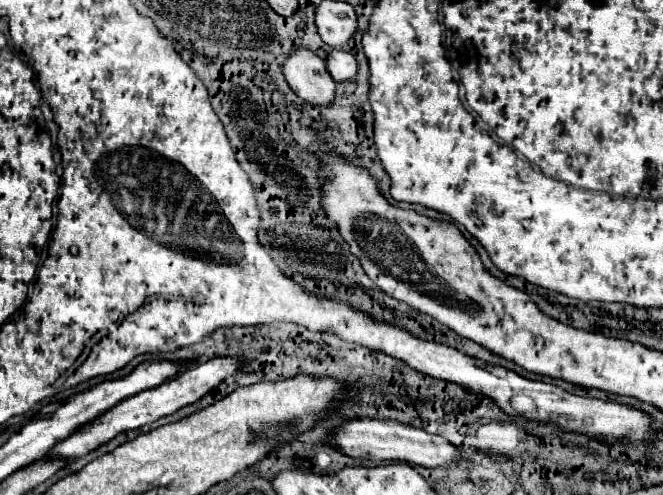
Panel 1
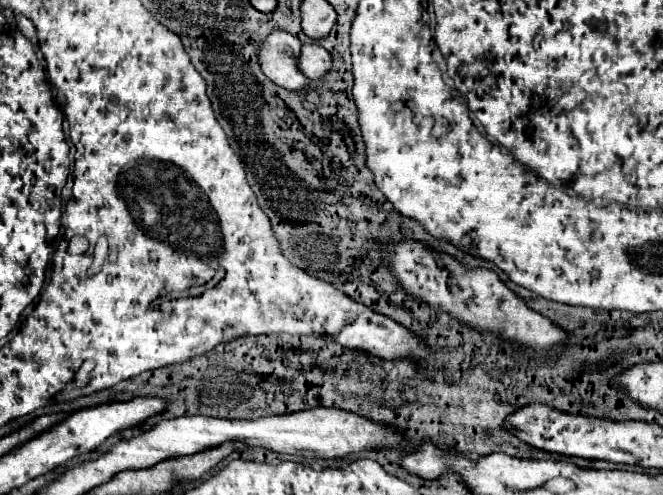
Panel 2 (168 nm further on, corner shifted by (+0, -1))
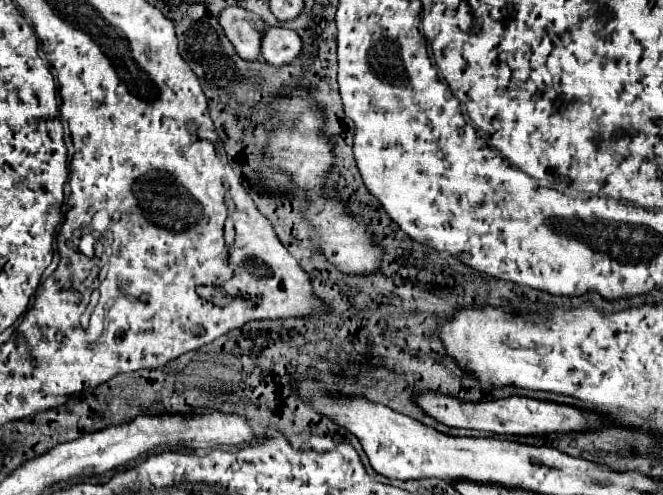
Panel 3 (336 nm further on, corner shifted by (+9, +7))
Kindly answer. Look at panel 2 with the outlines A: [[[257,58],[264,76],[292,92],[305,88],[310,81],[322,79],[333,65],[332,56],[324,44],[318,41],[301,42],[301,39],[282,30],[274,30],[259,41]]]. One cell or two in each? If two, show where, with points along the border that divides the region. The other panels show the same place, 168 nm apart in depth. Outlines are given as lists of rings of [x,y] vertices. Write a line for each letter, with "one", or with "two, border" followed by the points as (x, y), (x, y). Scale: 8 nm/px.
A: two, border (303, 42), (299, 48), (299, 54), (295, 63), (297, 68), (310, 80)

